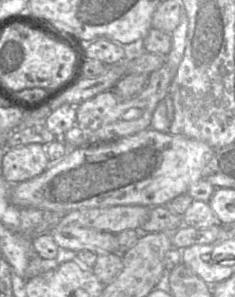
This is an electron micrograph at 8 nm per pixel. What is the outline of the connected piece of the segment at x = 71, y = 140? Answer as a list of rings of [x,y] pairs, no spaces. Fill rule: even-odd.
[[[164,63],[149,74],[147,86],[131,99],[120,98],[112,89],[101,92],[75,107],[74,126],[61,138],[56,139],[61,139],[67,147],[78,148],[110,142],[150,128],[153,112],[157,104],[168,94],[171,82],[172,73]]]

